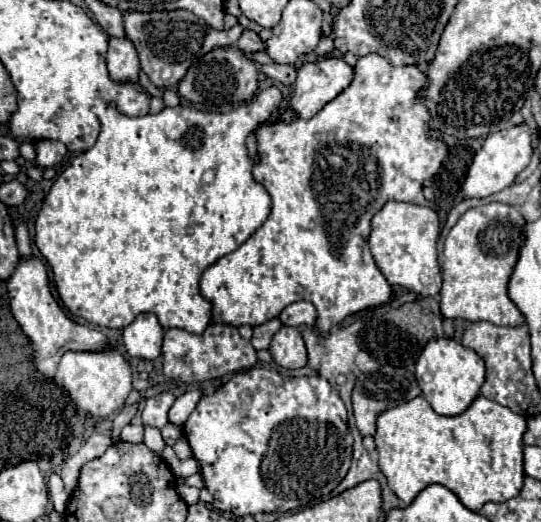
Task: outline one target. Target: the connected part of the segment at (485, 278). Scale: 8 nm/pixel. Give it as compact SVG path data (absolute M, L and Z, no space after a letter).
M487 203L475 209L469 209L457 225L449 231L445 239L445 251L439 257L439 266L443 271L443 289L441 289L441 313L449 319L467 319L467 321L491 321L495 325L517 327L525 323L523 313L507 295L507 281L513 265L517 261L517 249L521 247L521 225L525 225L523 215L505 203Z

